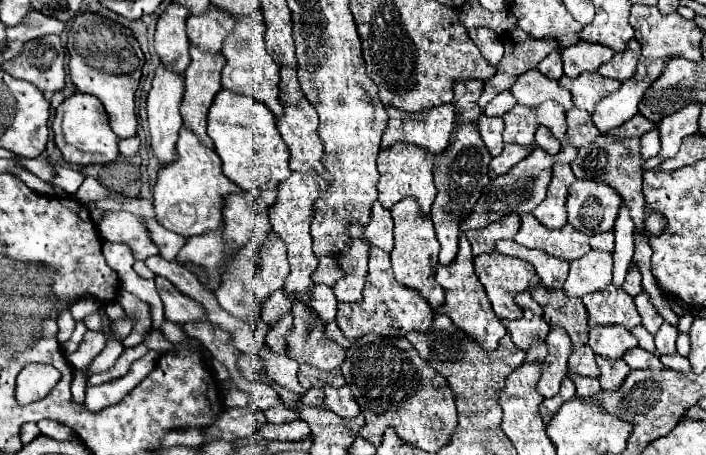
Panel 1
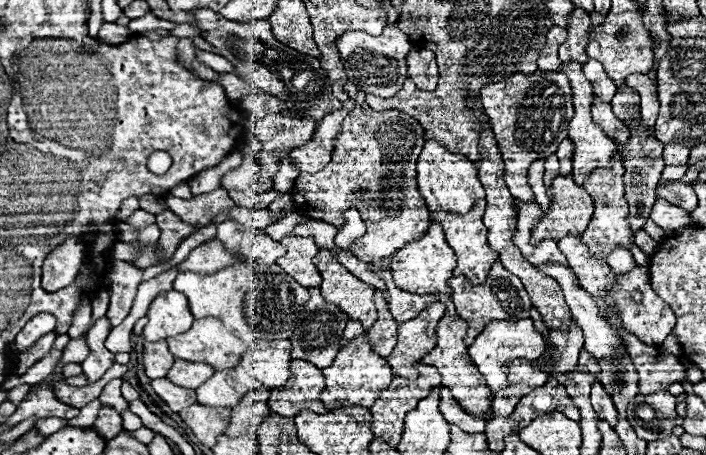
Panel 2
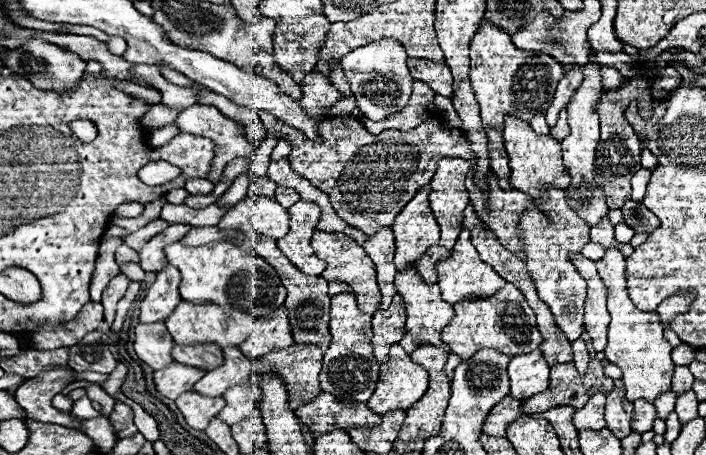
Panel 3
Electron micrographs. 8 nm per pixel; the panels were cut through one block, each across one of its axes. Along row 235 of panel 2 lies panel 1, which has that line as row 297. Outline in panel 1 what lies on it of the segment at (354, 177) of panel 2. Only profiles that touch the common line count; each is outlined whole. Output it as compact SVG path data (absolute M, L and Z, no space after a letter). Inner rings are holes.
M370 246L368 274L366 274L366 296L360 308L352 308L346 302L338 302L336 324L344 332L348 340L358 340L360 336L374 332L380 336L406 336L408 332L428 332L434 324L434 310L418 292L412 288L402 288L398 280L394 280L394 272L390 268L390 254L380 248Z

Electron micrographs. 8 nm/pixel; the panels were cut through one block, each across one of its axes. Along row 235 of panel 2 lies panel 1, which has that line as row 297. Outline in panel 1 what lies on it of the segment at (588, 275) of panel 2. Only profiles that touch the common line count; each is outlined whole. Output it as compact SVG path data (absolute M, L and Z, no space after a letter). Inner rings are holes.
M590 250L586 256L570 262L570 274L564 282L566 296L582 298L584 294L606 288L612 282L612 254Z

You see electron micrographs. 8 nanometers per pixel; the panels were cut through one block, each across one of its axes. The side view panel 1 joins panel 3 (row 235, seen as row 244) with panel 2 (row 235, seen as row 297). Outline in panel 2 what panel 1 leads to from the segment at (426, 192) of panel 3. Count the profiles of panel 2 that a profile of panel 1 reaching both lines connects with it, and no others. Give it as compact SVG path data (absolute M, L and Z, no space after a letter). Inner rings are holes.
M430 222L430 228L426 230L424 236L420 236L414 242L408 242L392 256L396 286L412 294L452 294L452 290L448 288L448 280L452 278L454 266L456 266L454 252L446 244L442 226L438 226L438 222Z

